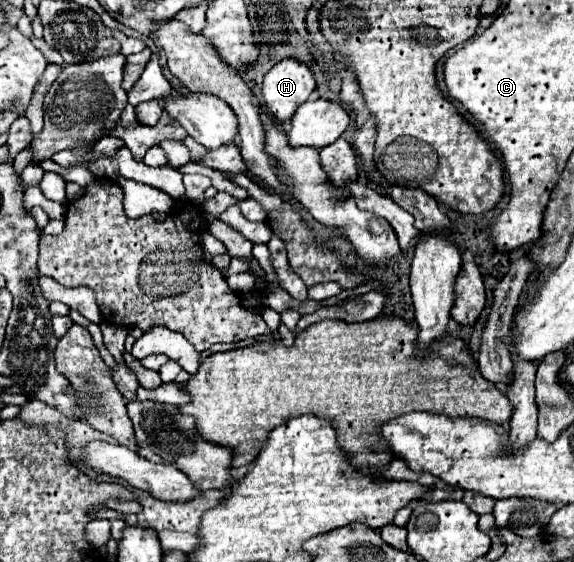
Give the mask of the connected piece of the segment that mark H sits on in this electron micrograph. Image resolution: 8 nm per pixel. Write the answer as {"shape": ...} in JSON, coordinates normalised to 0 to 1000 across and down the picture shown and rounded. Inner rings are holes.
{"shape":[[[512,103],[477,114],[456,146],[456,171],[467,203],[481,217],[502,217],[547,157],[551,146],[533,114],[516,110]]]}

